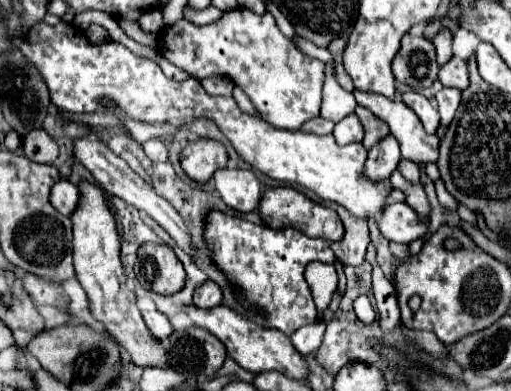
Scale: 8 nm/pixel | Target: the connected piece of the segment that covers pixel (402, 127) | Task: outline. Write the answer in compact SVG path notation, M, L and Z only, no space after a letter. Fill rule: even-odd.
M353 91L353 95L359 105L371 109L371 113L389 125L401 145L403 159L413 163L435 163L439 159L437 135L425 133L423 125L419 125L419 117L415 117L415 113L411 113L401 99L391 101L387 97L363 91Z

